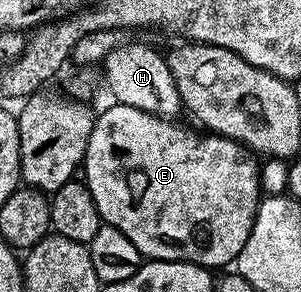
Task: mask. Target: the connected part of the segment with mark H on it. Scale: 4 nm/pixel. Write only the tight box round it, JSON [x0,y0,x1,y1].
[100,43,183,118]

